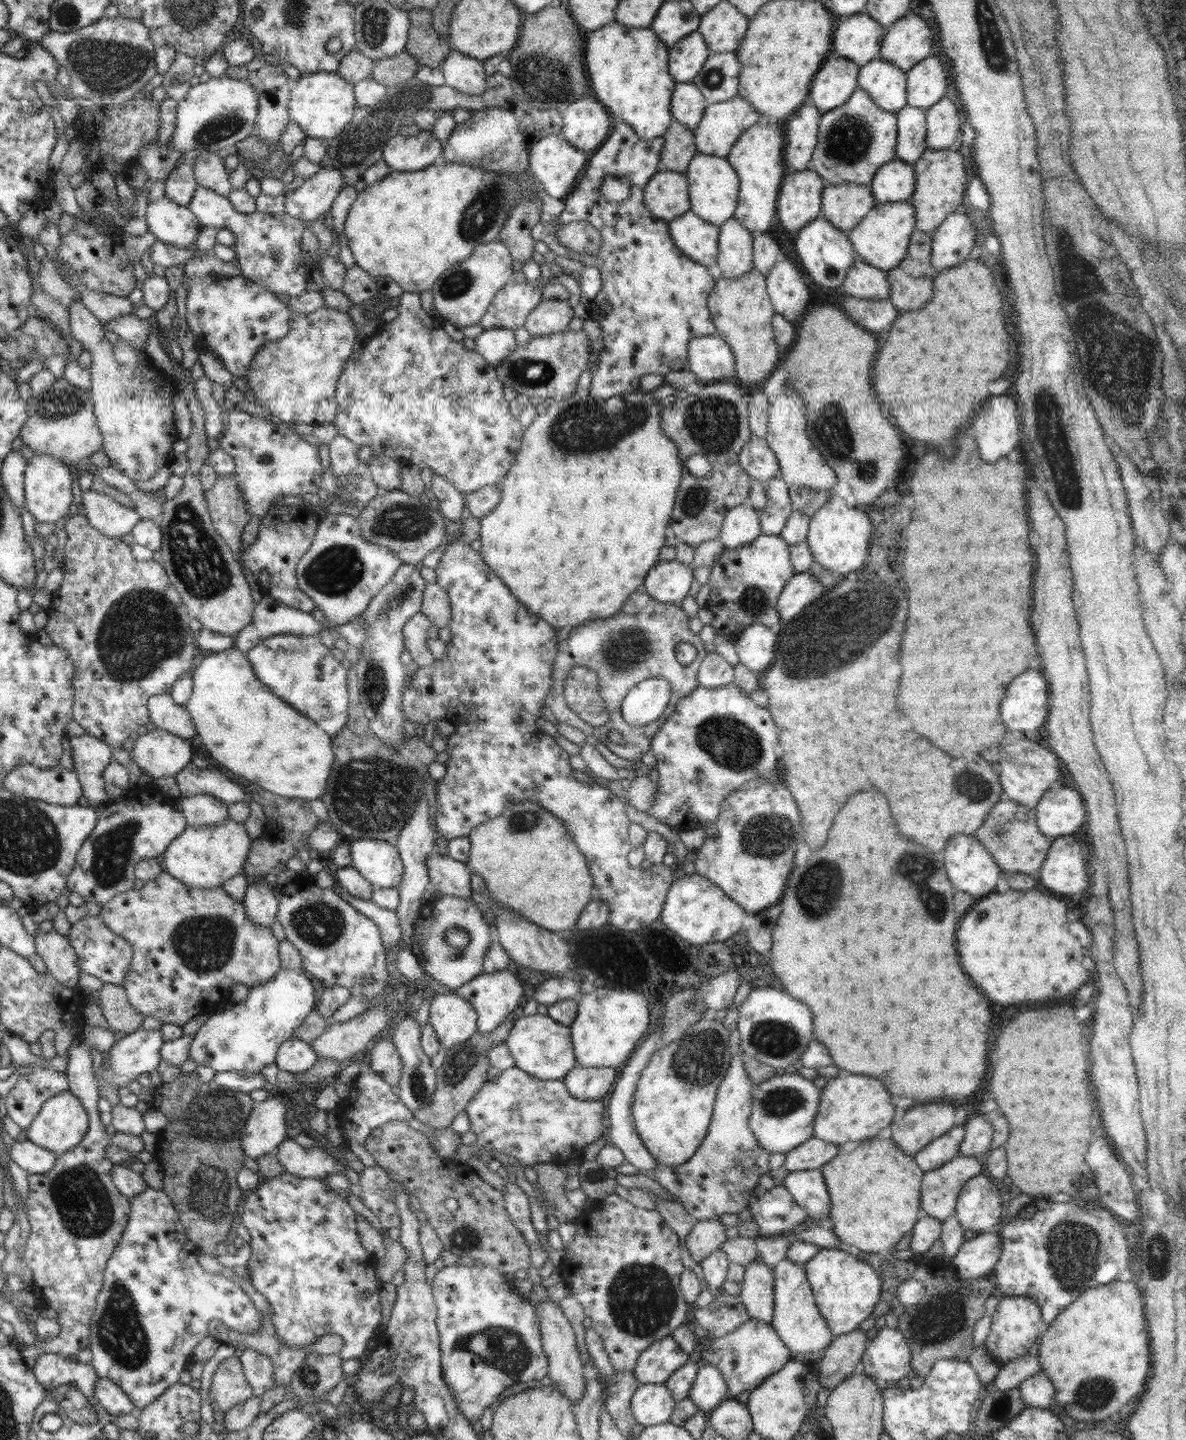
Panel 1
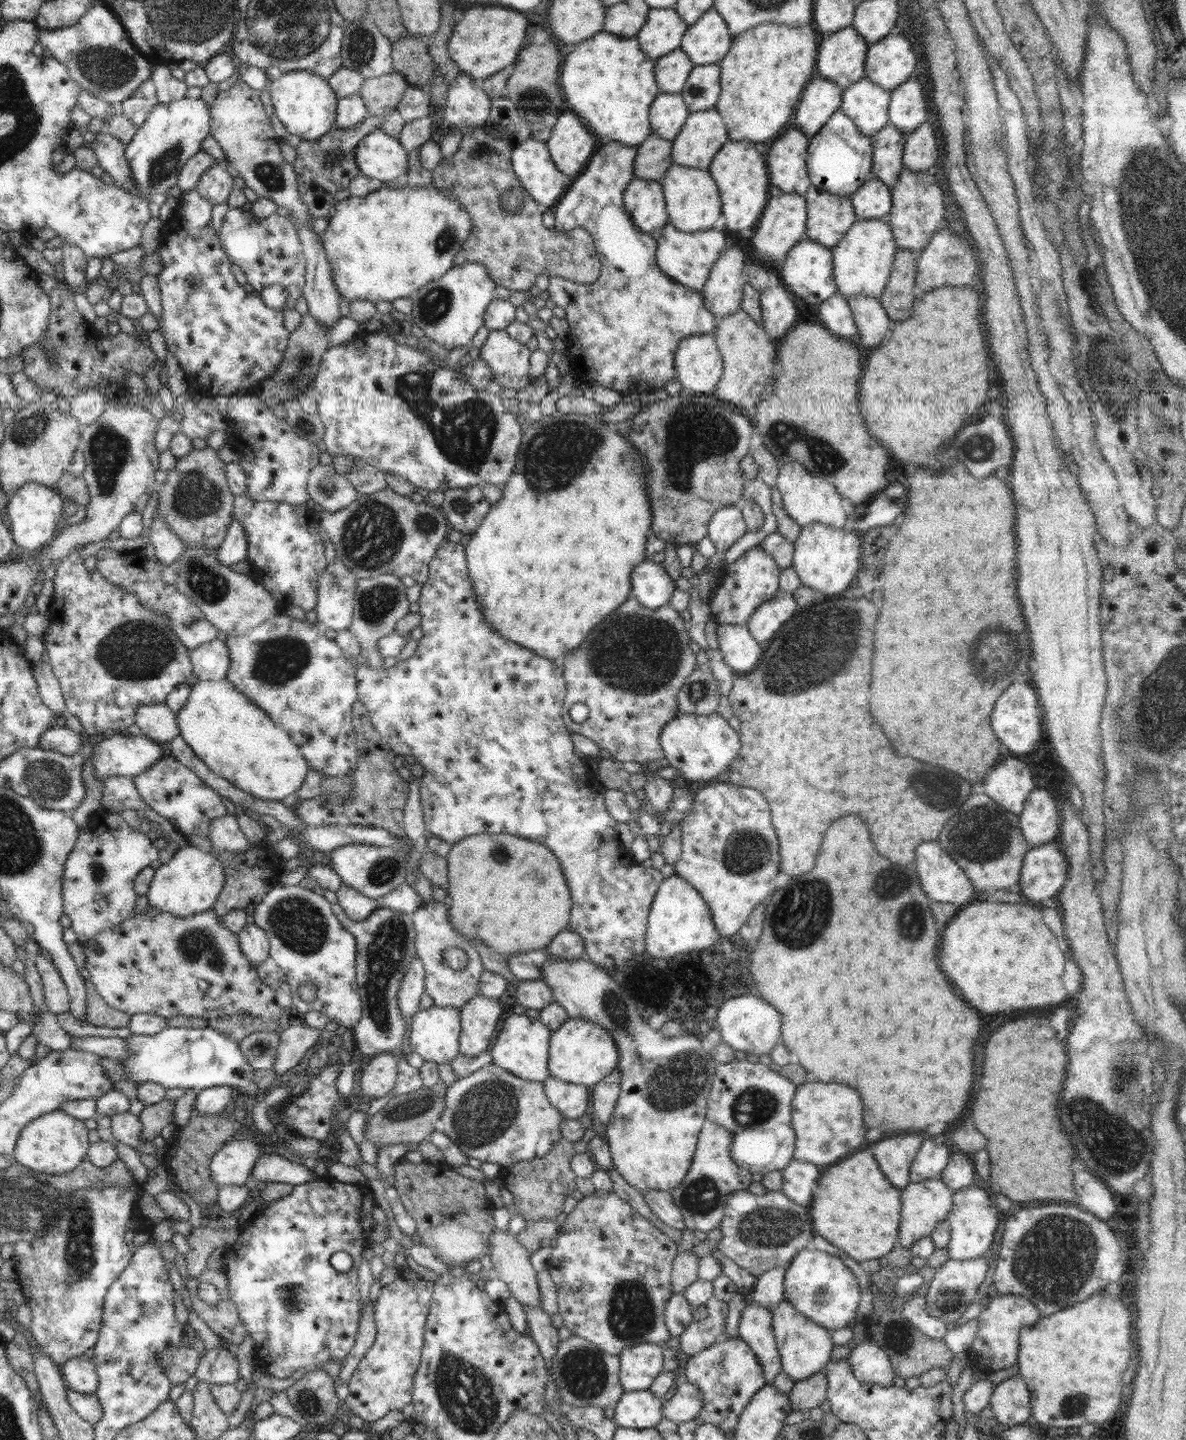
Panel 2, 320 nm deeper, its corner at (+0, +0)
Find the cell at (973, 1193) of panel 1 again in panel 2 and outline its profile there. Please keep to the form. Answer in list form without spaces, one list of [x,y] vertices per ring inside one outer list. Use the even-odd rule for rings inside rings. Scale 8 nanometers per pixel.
[[[982,1182],[963,1187],[954,1192],[952,1200],[953,1207],[948,1213],[946,1221],[950,1226],[950,1240],[947,1246],[949,1258],[952,1260],[972,1260],[984,1256],[992,1240],[998,1232],[998,1206],[994,1204],[994,1196],[986,1194],[982,1188]]]

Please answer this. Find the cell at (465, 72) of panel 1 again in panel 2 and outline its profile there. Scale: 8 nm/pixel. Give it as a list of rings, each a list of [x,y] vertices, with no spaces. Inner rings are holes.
[[[461,72],[453,79],[443,101],[445,103],[443,110],[445,125],[453,130],[459,130],[463,136],[474,129],[482,128],[490,115],[491,98],[488,98],[484,92],[480,81],[468,76],[465,72]]]

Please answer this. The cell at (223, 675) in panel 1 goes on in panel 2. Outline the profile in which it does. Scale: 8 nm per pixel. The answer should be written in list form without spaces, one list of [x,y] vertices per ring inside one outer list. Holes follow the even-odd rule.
[[[228,679],[192,680],[188,700],[177,712],[179,735],[212,772],[256,798],[281,801],[300,788],[309,766],[300,746],[294,742],[290,733],[278,730],[274,724],[278,728],[284,728],[284,724],[270,720],[261,708],[241,694]]]

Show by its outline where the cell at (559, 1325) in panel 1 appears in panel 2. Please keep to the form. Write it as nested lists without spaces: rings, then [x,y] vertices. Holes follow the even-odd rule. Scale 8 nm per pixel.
[[[492,1230],[489,1254],[493,1266],[492,1276],[503,1280],[518,1302],[541,1309],[544,1291],[537,1281],[537,1272],[530,1262],[529,1250],[520,1244],[514,1234]]]

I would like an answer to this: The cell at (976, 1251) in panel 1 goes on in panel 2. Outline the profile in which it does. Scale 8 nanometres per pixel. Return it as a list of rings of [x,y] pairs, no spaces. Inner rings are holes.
[[[982,1256],[972,1260],[952,1260],[949,1258],[944,1265],[937,1269],[934,1279],[926,1288],[927,1313],[943,1320],[947,1324],[948,1330],[964,1324],[967,1321],[964,1318],[966,1308],[974,1300],[976,1290],[986,1278],[986,1272],[988,1272],[988,1263]]]

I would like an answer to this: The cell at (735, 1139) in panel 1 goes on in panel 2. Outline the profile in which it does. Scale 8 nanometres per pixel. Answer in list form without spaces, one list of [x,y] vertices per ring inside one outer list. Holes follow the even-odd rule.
[[[711,1120],[705,1121],[697,1136],[697,1147],[681,1185],[671,1191],[673,1201],[682,1213],[685,1228],[708,1233],[721,1226],[723,1208],[728,1195],[748,1189],[752,1182],[752,1172],[740,1168],[731,1157],[732,1135]]]

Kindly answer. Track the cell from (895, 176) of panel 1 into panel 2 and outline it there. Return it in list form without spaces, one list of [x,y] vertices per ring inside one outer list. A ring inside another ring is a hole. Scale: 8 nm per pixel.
[[[873,176],[848,197],[858,220],[886,219],[892,208],[891,188]]]

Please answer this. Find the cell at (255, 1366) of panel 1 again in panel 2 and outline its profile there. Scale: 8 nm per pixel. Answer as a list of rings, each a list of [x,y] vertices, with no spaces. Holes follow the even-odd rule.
[[[217,1347],[200,1355],[198,1368],[193,1374],[207,1386],[214,1384],[236,1384],[238,1359],[228,1349]]]

